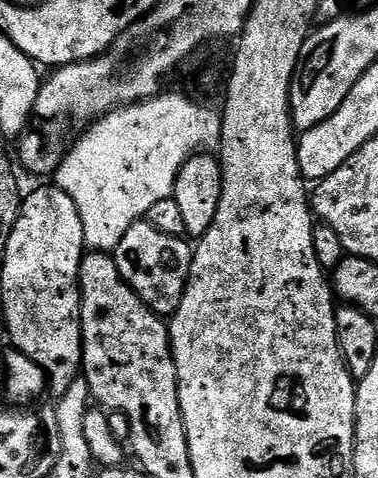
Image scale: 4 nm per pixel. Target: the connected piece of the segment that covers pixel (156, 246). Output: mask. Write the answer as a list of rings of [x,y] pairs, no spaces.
[[[148,220],[136,221],[114,250],[122,279],[161,319],[171,318],[184,297],[192,266],[193,246],[184,237],[162,235]]]

